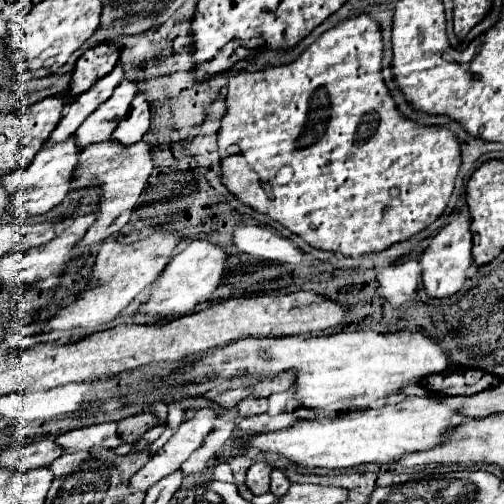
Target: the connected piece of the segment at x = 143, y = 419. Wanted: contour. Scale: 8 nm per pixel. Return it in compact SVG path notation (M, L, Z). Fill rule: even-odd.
M141 413L141 415L135 415L135 417L127 417L123 421L119 421L119 427L117 427L117 435L121 435L121 439L125 443L133 443L135 437L141 437L147 429L151 429L153 425L157 425L157 419L155 415L151 413Z

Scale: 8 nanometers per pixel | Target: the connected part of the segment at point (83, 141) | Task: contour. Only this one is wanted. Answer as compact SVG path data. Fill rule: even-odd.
M123 79L121 85L113 91L113 97L105 101L101 109L97 109L97 113L91 113L87 121L81 123L81 127L75 131L77 147L83 149L85 145L107 141L113 129L117 127L117 123L121 121L121 117L125 117L125 113L129 111L135 93L137 93L137 83L129 83L127 79Z

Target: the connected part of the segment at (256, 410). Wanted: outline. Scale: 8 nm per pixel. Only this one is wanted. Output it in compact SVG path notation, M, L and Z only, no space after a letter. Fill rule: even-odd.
M243 399L239 403L239 417L253 417L267 413L267 399Z

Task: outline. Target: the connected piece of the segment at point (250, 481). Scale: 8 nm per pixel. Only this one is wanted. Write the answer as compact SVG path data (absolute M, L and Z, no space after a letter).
M255 463L249 467L245 485L253 491L253 495L261 495L269 491L269 475L271 475L271 465L269 463Z

